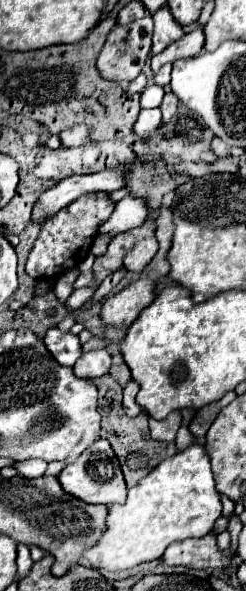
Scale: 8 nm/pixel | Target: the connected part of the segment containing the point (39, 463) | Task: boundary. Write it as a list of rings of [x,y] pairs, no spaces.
[[[30,459],[30,461],[18,463],[16,469],[18,469],[20,475],[24,475],[24,477],[28,477],[28,479],[34,479],[34,477],[42,477],[42,475],[44,475],[46,465],[48,465],[48,463],[42,461],[42,459]]]

